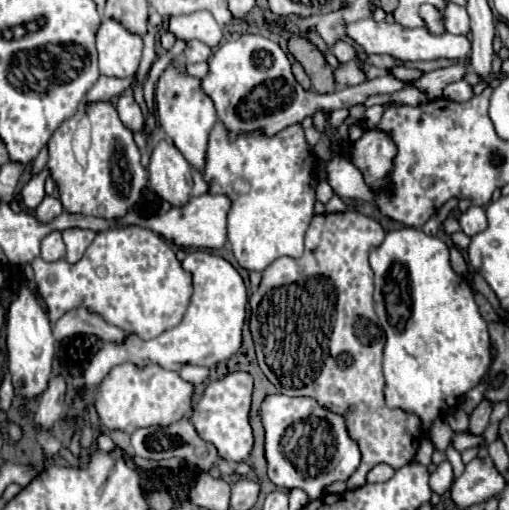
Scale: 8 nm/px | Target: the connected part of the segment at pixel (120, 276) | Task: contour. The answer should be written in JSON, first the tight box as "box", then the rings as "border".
{"box":[33,225,193,339],"border":[[[137,225],[97,233],[83,259],[75,265],[65,259],[47,263],[39,257],[33,261],[33,267],[51,323],[83,303],[83,307],[103,315],[107,323],[125,333],[135,331],[145,339],[175,327],[183,319],[193,291],[191,275],[181,269],[165,239]]]}

